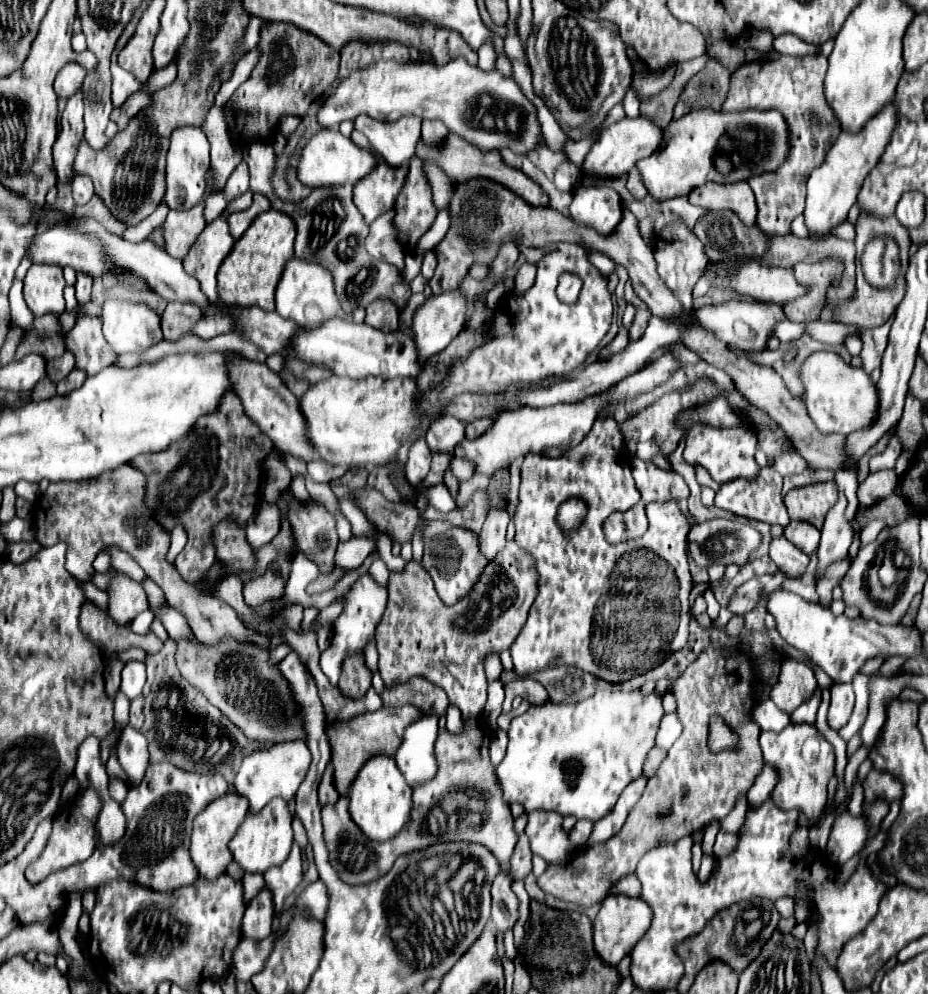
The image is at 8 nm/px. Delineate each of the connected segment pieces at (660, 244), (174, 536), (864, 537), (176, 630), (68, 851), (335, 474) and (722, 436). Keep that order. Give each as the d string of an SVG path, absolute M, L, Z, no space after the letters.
M675 218L673 222L665 224L659 232L659 238L655 238L655 248L653 248L655 260L657 260L657 272L661 280L667 284L667 288L673 292L673 296L681 302L685 310L693 308L693 286L697 280L703 276L709 256L705 254L703 242L687 228L687 224L681 218Z
M175 526L175 530L171 532L171 546L169 546L169 552L167 552L167 562L175 560L175 556L183 550L185 542L187 542L185 528L183 526Z
M871 520L861 532L859 532L859 540L861 540L861 546L873 542L873 538L877 538L877 534L885 528L885 524L881 520Z
M165 608L165 610L161 610L159 620L163 622L163 626L165 626L165 630L169 632L171 638L185 636L185 638L189 638L189 640L195 640L195 636L191 634L193 630L189 630L189 626L187 626L187 622L185 622L185 616L183 616L181 612L177 612L177 610L173 610L173 608Z
M87 790L79 800L71 800L71 802L61 806L57 820L53 822L53 832L51 832L51 838L47 842L47 848L25 870L25 876L31 884L37 884L45 876L49 876L51 872L57 872L61 868L77 864L77 862L81 862L93 854L93 850L95 850L95 846L93 846L93 822L97 818L99 808L101 808L101 800L97 798L97 794L93 790Z
M309 462L307 472L316 482L331 482L341 478L347 471L344 466L327 466L321 462Z
M695 424L687 432L685 440L685 452L683 458L689 464L701 464L709 470L711 478L719 482L727 482L733 478L755 478L757 472L761 470L757 460L755 460L755 450L757 450L757 434L755 432L743 432L740 428L715 428L712 426L701 426Z

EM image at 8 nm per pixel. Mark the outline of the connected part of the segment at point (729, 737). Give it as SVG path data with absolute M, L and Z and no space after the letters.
M715 718L711 726L709 746L713 746L713 750L721 750L721 746L729 746L729 742L733 742L733 732L725 728L725 722L721 722L721 718Z

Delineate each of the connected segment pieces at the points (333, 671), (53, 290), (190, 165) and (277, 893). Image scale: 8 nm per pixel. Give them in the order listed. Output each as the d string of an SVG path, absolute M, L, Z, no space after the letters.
M363 574L361 578L357 578L357 582L345 594L345 608L333 626L333 632L335 632L333 644L323 652L323 672L329 678L329 682L333 682L333 686L337 686L339 676L343 672L343 660L355 654L363 654L365 646L371 640L375 640L375 630L383 618L385 606L387 606L385 588L379 586L369 574Z
M35 264L29 268L25 276L25 302L35 312L35 316L55 312L65 312L65 300L63 300L63 268L53 264Z
M181 126L171 134L167 154L167 190L163 200L173 210L189 210L197 206L205 194L205 172L209 168L209 140L197 126Z
M293 844L289 858L271 870L265 872L265 884L269 886L269 892L273 894L275 902L275 914L281 914L285 898L301 884L303 880L303 858L299 844Z

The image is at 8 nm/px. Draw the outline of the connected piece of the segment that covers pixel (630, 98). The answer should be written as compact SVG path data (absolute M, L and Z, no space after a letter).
M629 88L629 94L625 98L625 114L627 114L627 118L637 118L639 116L639 100L633 94L633 88Z

